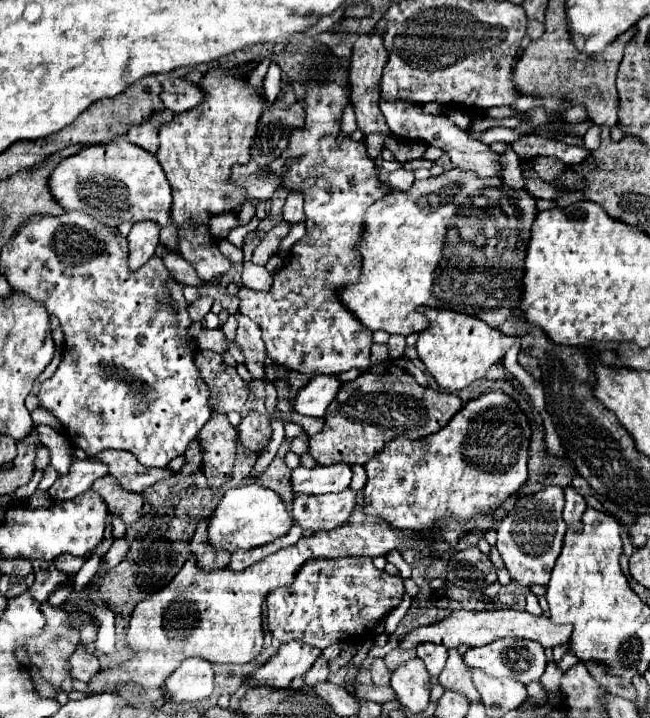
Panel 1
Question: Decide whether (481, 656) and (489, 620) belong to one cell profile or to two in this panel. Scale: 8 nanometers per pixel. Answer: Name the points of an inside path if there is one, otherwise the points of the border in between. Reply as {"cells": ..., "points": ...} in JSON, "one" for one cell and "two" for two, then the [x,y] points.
{"cells":"two","points":[[469,648],[483,647],[505,638],[530,640],[538,642],[545,648]]}

